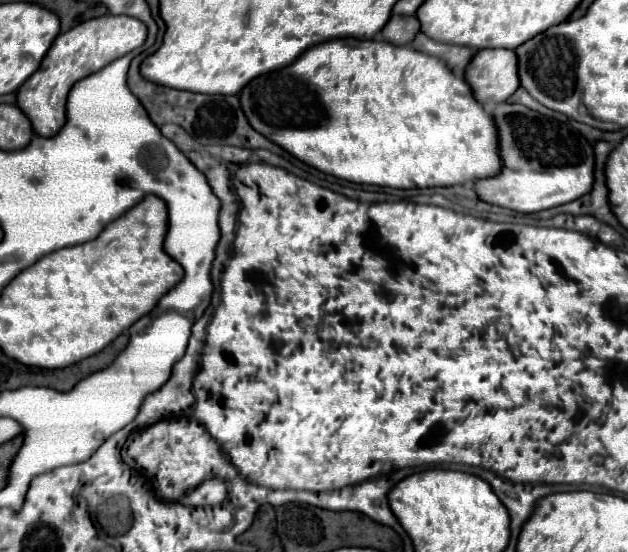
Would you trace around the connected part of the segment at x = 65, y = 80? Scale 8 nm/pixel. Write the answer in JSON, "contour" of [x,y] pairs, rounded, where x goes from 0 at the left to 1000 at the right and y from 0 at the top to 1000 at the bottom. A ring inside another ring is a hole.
{"contour":[[[159,29],[121,43],[102,62],[92,62],[73,94],[64,123],[29,159],[25,188],[48,217],[61,246],[89,246],[105,217],[105,174],[111,159],[134,138],[156,130],[178,109],[217,91],[232,72],[232,47],[210,29]]]}

